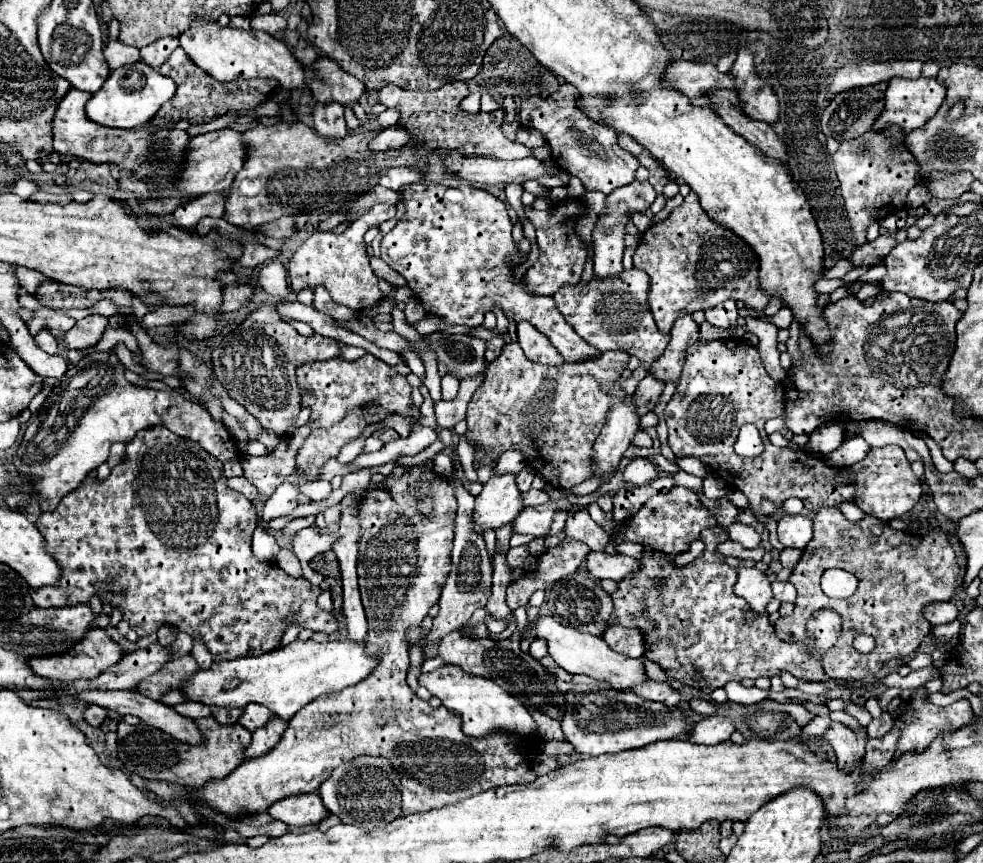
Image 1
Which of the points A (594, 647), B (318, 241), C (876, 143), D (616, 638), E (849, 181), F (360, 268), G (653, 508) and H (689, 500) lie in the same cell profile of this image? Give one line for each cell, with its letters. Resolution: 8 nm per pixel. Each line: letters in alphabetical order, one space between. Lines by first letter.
A
B F
C E
D
G H

